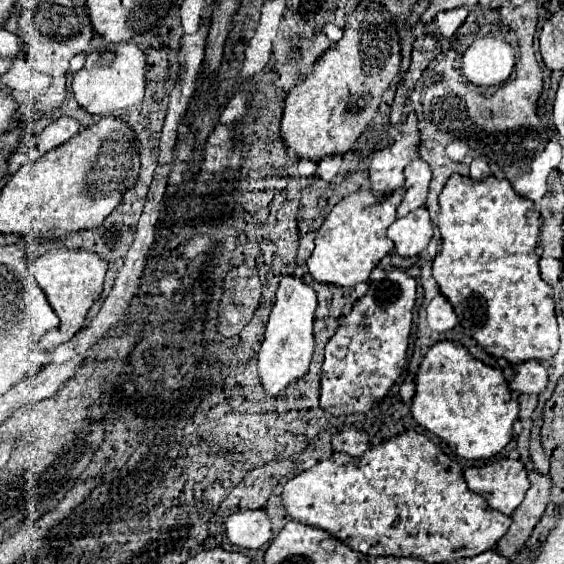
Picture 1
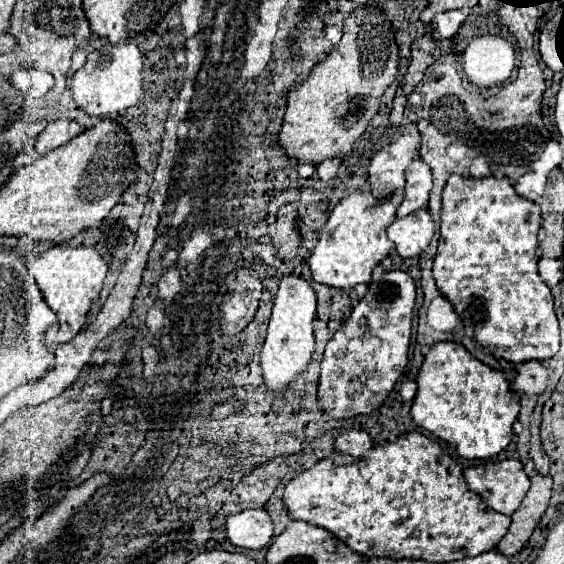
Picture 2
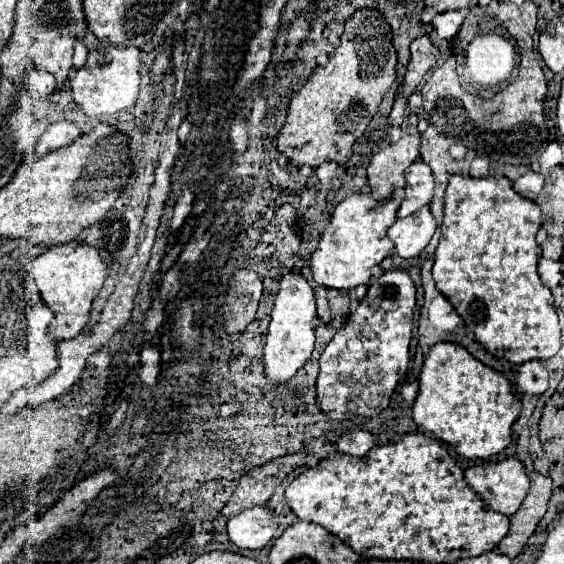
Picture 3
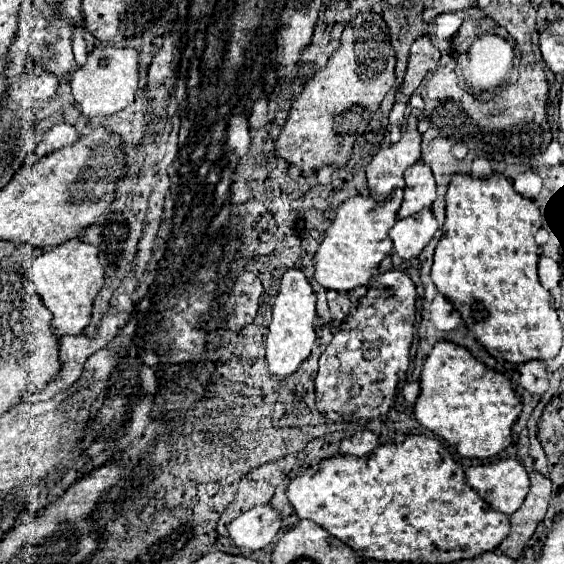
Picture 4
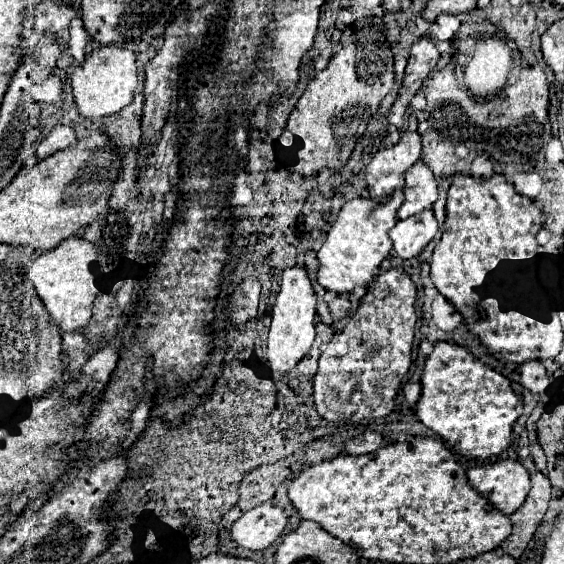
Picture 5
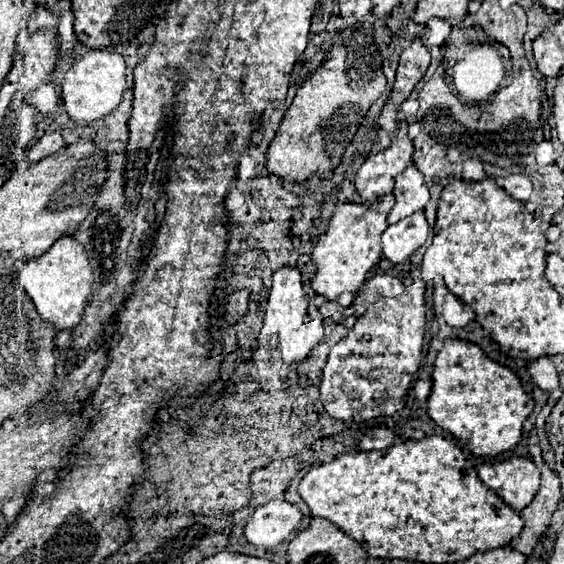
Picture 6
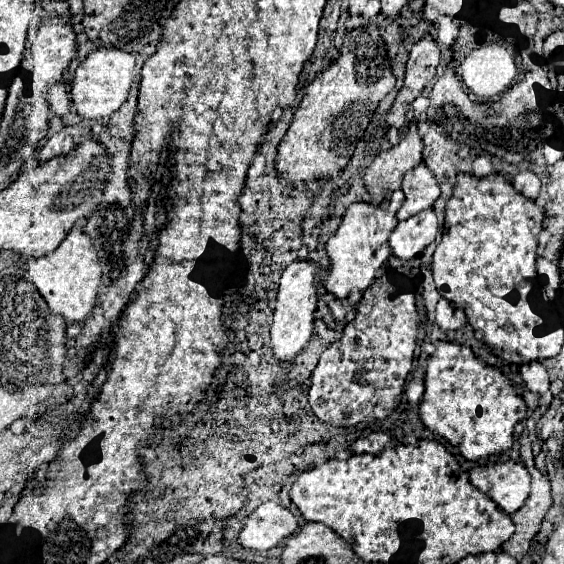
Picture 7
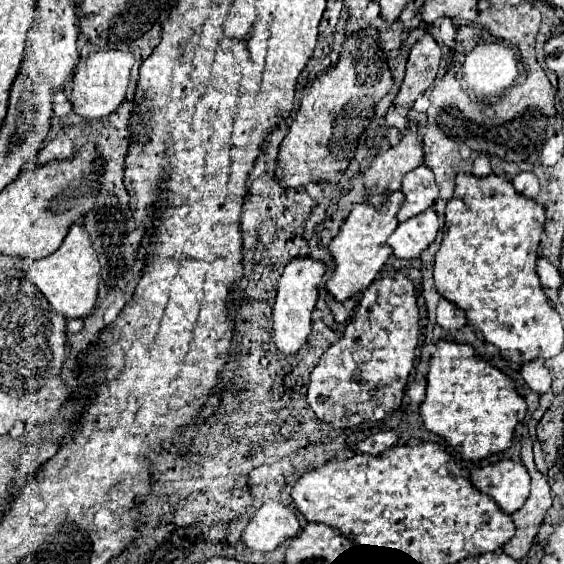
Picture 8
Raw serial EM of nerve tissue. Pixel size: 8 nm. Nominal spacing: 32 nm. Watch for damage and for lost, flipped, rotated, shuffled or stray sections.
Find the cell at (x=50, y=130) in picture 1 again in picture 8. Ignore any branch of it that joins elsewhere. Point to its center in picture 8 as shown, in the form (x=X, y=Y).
(x=61, y=149)

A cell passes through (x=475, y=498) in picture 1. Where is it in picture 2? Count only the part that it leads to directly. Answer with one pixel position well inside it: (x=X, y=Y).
(x=409, y=499)

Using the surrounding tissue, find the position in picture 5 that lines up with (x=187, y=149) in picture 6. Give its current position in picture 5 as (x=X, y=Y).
(x=196, y=146)

